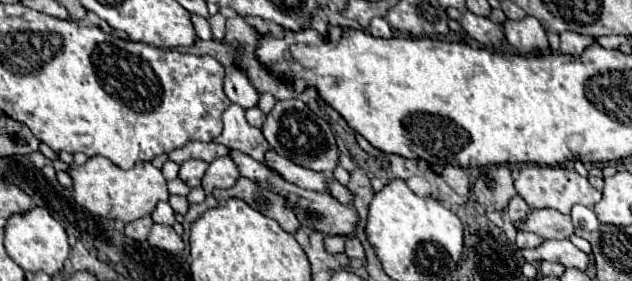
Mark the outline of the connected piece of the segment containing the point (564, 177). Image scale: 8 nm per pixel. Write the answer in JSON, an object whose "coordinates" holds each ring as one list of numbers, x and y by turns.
{"coordinates":[[528,165,524,169,520,169,520,175,516,179,516,191,518,195,532,207,532,209,556,209,560,213,570,213,572,205,580,203,580,205,594,205,600,201,602,193,596,191,586,177,580,177,574,169,564,169,564,167,540,167,540,165]]}

